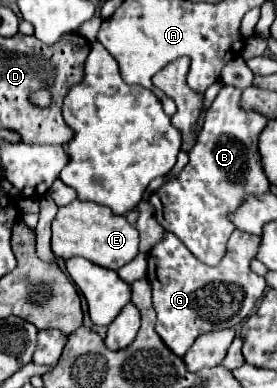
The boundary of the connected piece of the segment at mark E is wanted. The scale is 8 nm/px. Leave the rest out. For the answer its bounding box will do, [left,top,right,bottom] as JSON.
[52,200,138,270]

